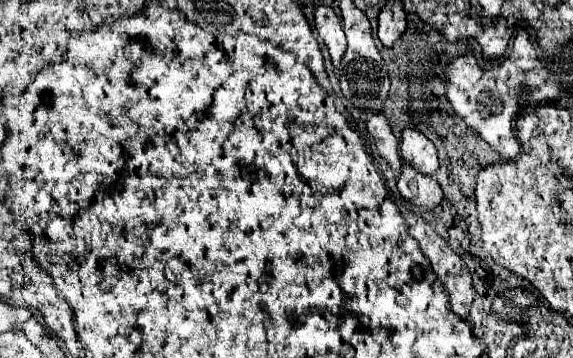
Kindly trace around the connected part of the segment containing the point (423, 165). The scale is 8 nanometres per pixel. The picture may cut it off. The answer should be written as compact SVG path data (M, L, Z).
M404 128L402 144L400 144L400 154L402 154L402 160L410 162L422 174L434 176L434 172L438 170L436 146L420 130Z

